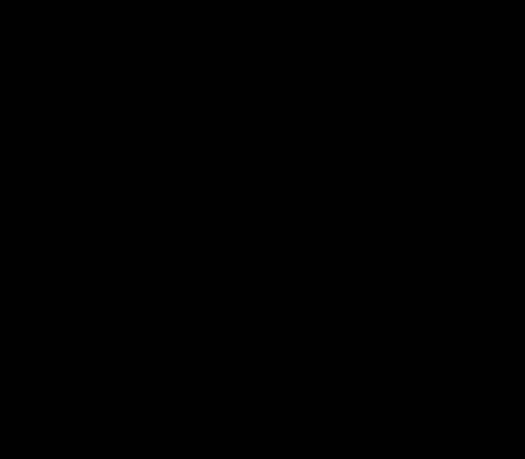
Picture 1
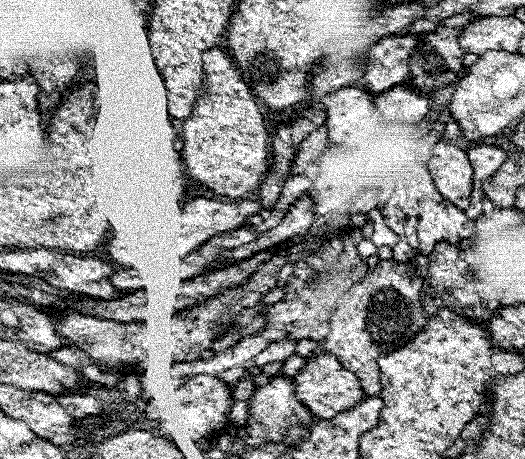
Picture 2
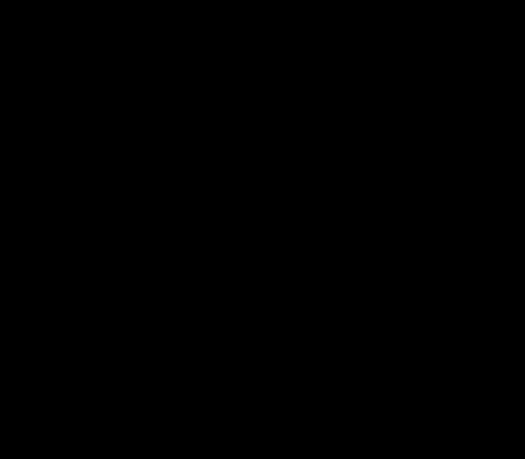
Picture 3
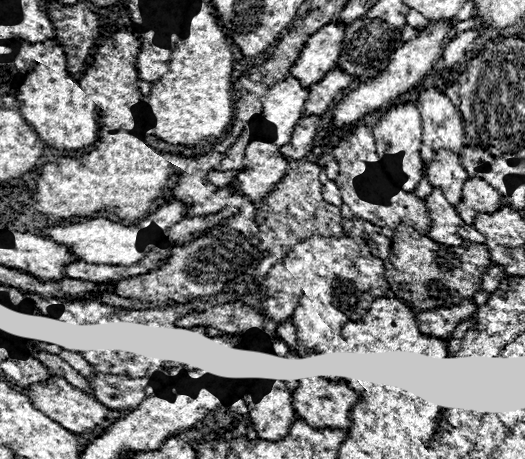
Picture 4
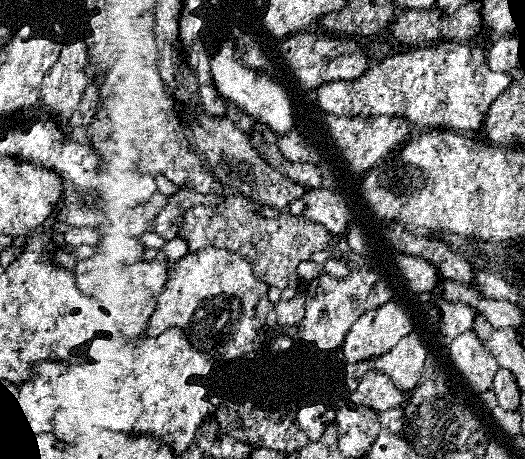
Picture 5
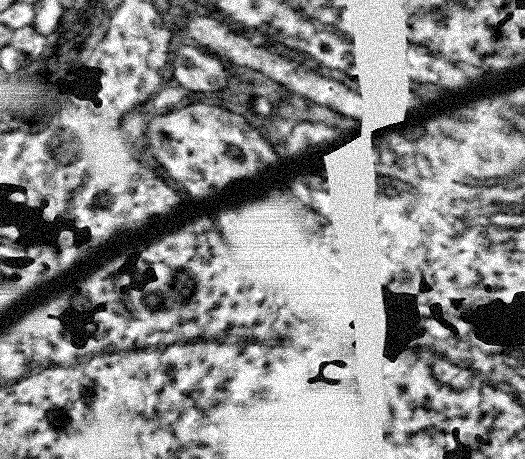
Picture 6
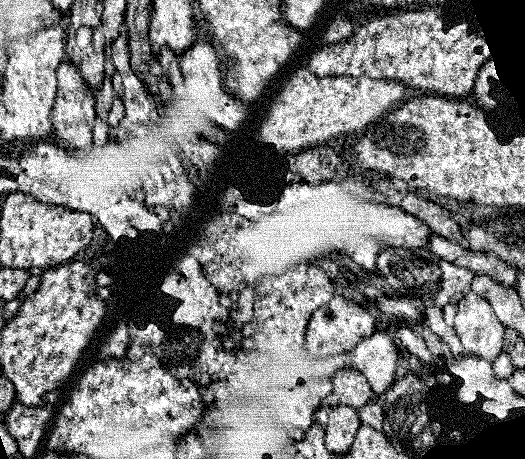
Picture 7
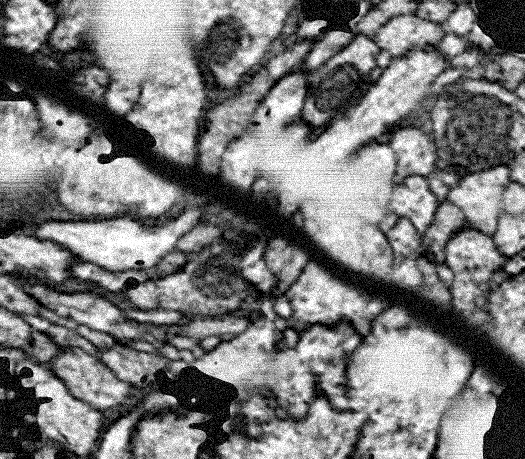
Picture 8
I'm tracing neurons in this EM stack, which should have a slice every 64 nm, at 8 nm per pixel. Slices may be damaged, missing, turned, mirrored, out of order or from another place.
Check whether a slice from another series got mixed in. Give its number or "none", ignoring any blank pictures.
6

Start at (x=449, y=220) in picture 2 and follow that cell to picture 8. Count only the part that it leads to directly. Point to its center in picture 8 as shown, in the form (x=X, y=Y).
(x=339, y=238)

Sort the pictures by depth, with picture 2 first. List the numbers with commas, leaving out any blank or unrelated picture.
2, 5, 7, 4, 8

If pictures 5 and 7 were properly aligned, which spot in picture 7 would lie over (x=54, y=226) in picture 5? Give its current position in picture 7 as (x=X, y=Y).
(x=83, y=260)

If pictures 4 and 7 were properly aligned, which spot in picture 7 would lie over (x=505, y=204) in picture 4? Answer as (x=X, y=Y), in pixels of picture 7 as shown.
(x=341, y=452)

